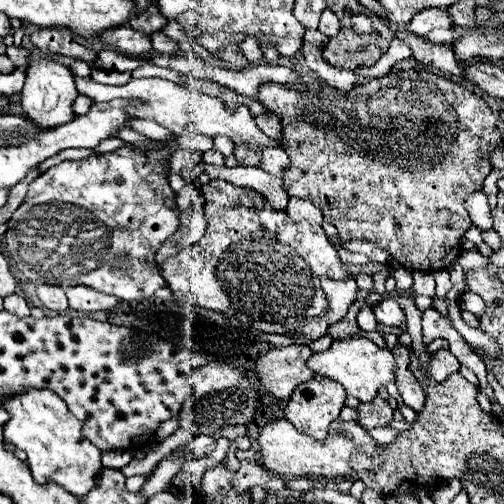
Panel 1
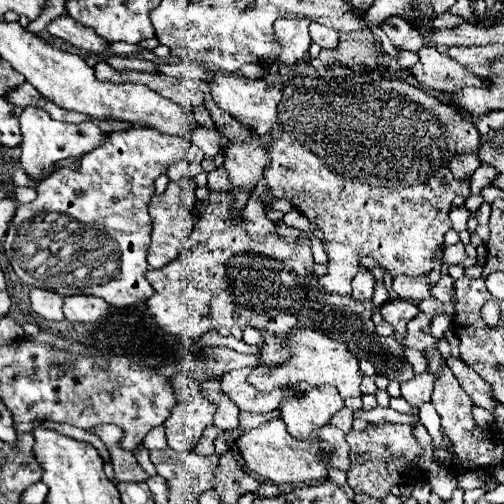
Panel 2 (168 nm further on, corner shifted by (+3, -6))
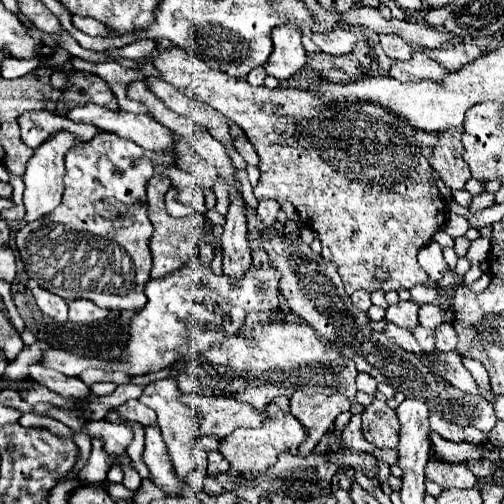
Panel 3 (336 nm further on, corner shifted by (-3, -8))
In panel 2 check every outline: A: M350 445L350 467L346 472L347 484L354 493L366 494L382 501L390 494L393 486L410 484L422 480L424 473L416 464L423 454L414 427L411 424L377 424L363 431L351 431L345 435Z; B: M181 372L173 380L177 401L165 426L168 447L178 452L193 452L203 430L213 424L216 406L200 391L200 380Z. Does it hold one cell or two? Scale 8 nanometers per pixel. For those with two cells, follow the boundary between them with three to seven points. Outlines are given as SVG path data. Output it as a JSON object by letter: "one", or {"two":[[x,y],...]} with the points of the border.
{"A":"one","B":"one"}

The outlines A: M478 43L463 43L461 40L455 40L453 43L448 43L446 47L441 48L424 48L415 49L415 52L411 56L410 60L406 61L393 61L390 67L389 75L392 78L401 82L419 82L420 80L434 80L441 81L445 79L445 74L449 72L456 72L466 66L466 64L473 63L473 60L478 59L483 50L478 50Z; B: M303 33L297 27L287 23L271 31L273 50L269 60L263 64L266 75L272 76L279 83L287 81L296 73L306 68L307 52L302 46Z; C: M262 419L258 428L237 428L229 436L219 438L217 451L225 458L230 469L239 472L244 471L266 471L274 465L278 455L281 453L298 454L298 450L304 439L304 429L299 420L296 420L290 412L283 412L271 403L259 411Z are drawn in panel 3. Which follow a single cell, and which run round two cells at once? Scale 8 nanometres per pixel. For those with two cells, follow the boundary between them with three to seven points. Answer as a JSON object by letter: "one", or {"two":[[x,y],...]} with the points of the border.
{"A":{"two":[[422,50],[435,60],[447,72]]},"B":"one","C":"one"}

